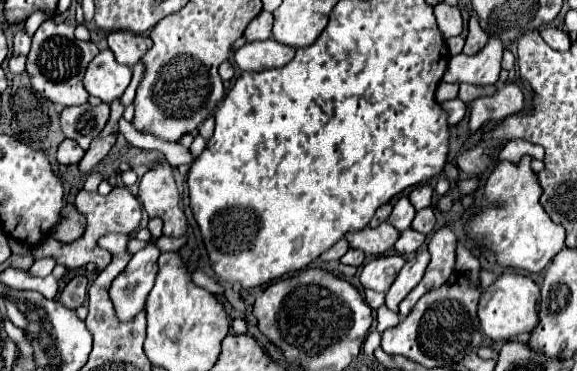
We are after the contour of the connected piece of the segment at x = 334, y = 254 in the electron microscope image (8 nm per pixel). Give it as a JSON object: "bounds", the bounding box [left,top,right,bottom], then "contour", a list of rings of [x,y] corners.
{"bounds":[321,238,349,262],"contour":[[[343,238],[343,240],[339,240],[331,250],[327,250],[323,256],[321,256],[321,260],[323,262],[331,262],[331,260],[339,260],[345,252],[349,250],[349,242]]]}

